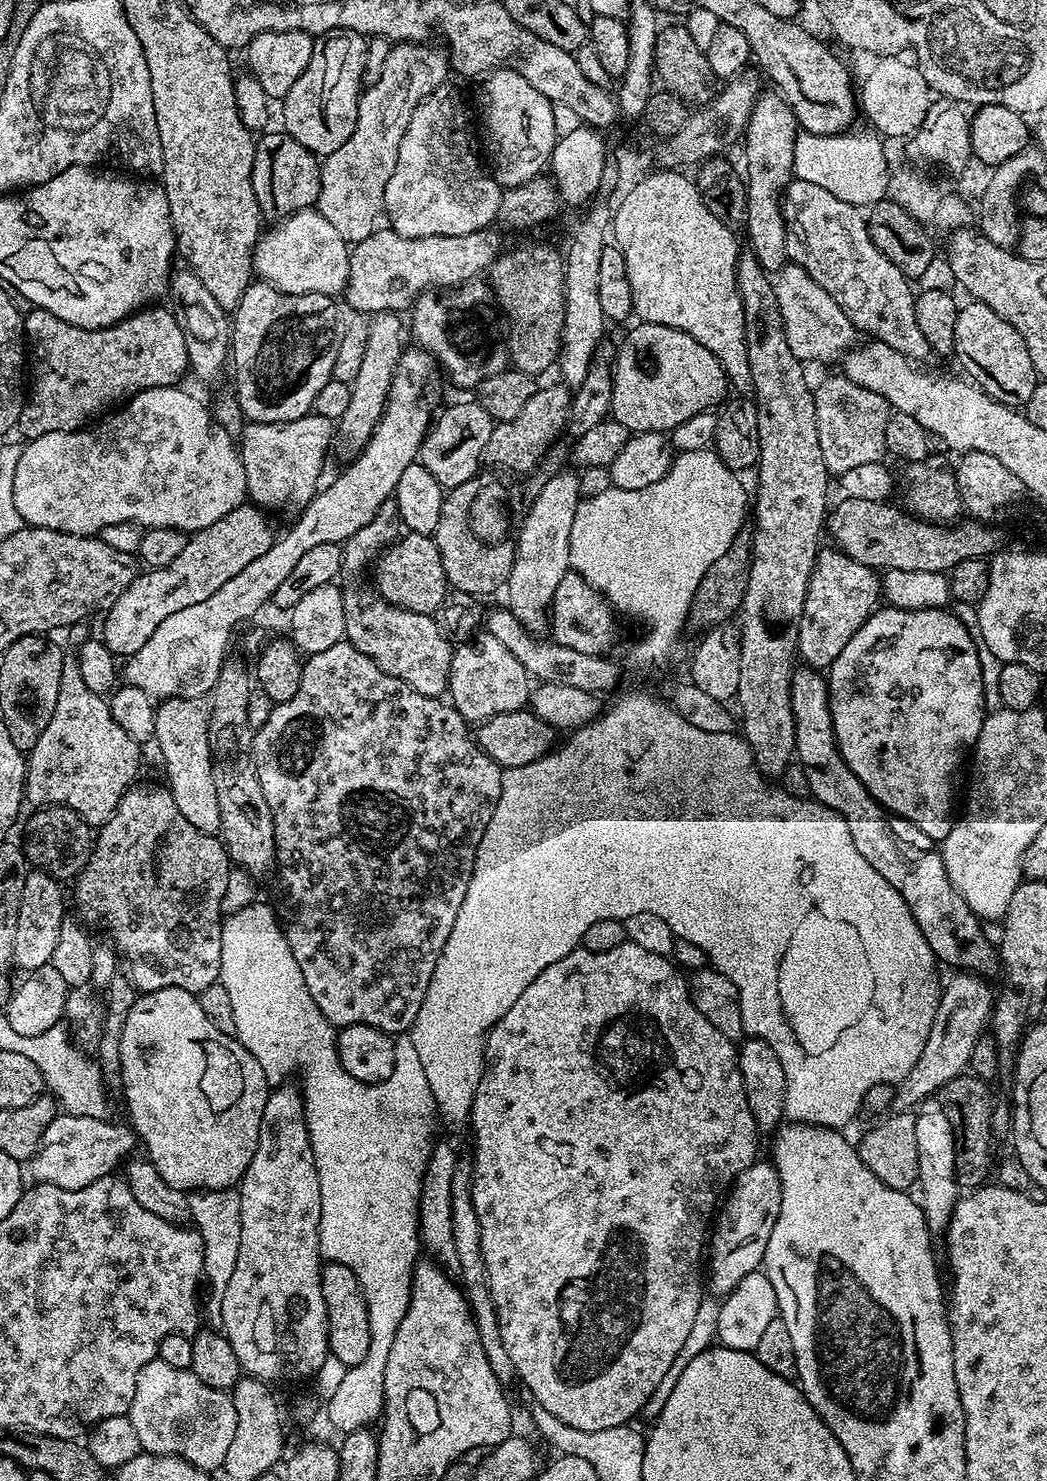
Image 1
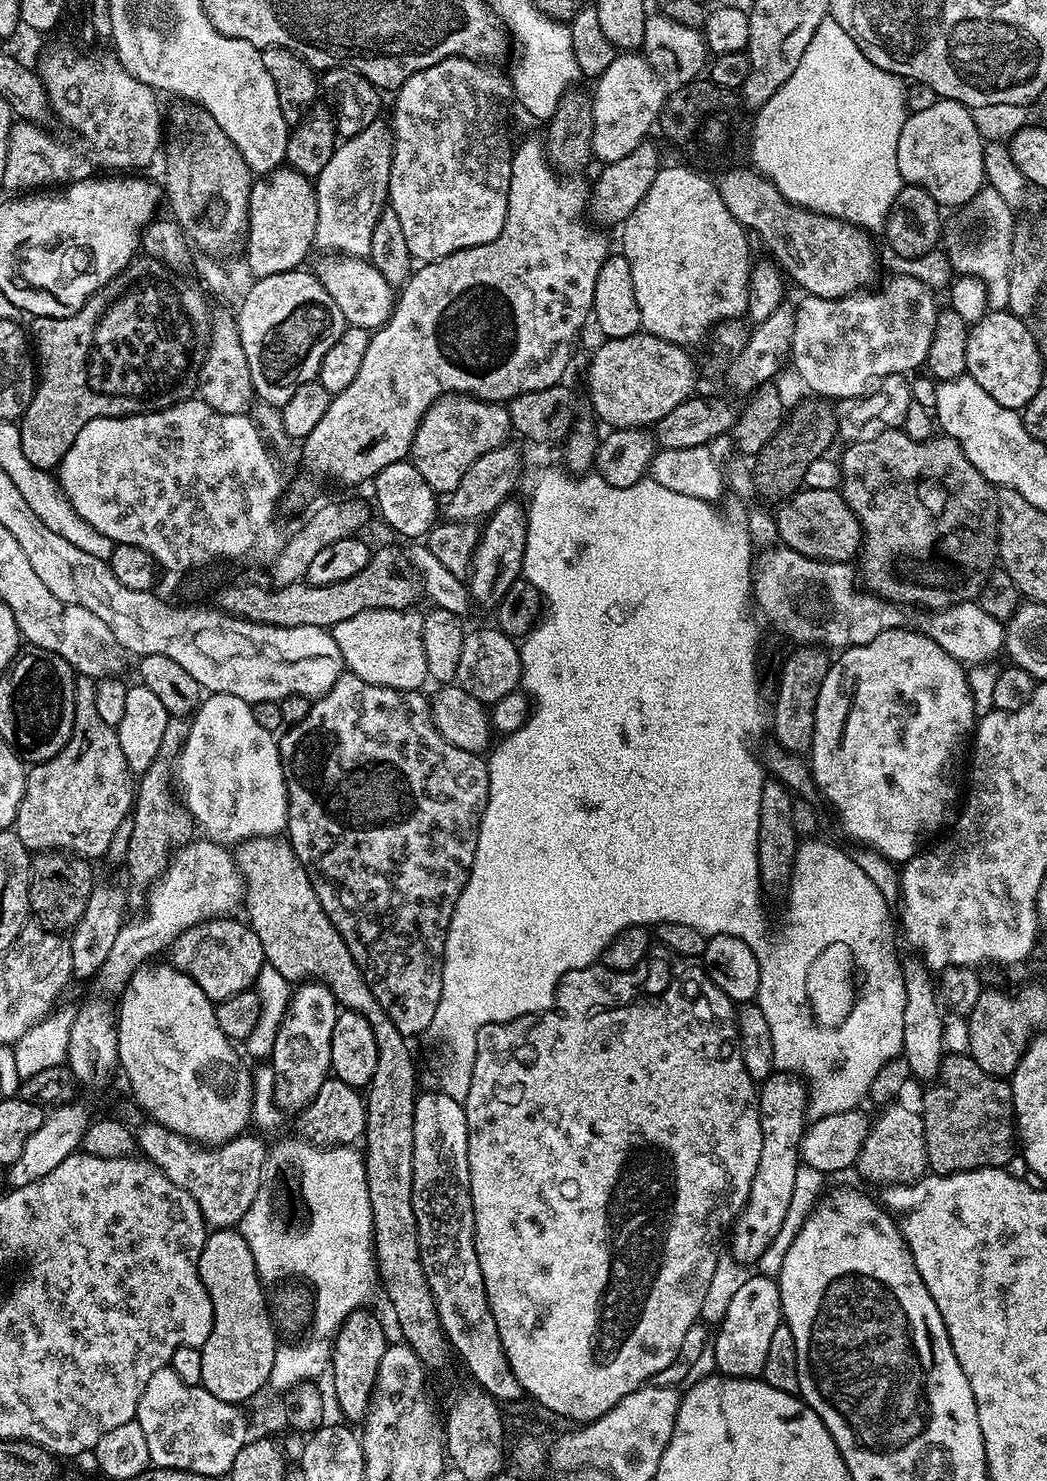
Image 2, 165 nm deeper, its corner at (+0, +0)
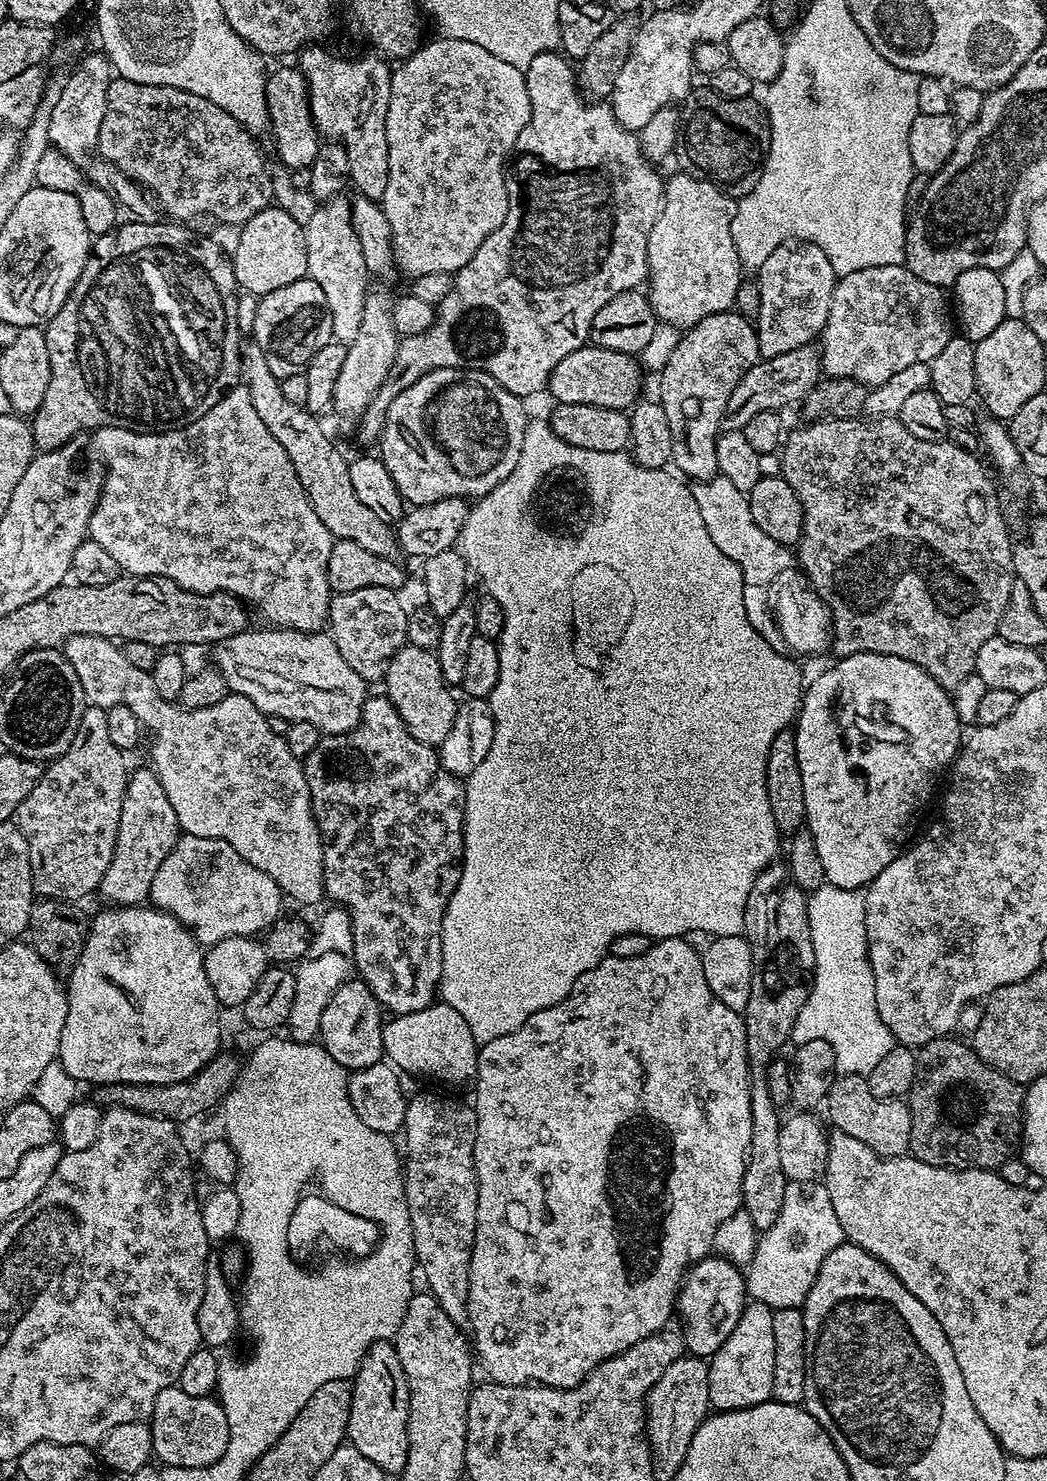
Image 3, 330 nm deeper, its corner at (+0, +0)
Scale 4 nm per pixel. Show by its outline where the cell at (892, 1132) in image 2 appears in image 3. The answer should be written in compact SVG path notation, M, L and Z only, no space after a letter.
M840 1074L833 1080L826 1097L828 1116L832 1119L832 1128L842 1134L850 1134L850 1138L858 1138L865 1146L870 1146L874 1154L879 1156L906 1156L910 1146L910 1110L903 1099L887 1100L878 1098L874 1090L870 1090L867 1079L860 1074Z

